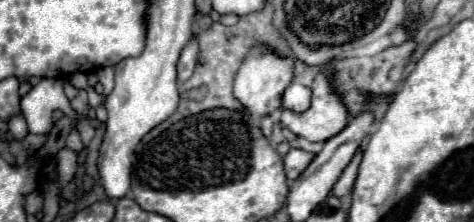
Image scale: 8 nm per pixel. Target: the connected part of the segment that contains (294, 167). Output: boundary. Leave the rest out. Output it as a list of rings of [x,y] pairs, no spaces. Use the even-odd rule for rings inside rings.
[[[292,148],[286,158],[284,158],[284,170],[286,170],[286,178],[292,182],[296,180],[304,168],[308,168],[308,164],[314,160],[314,154],[312,152],[306,152],[306,150],[300,150],[300,148]]]

